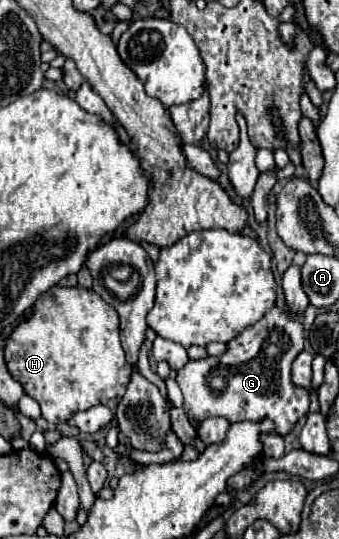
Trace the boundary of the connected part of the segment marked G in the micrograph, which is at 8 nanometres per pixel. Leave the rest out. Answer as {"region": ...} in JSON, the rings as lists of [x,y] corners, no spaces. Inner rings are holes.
{"region":[[[270,309],[256,325],[244,329],[228,343],[228,351],[220,357],[206,357],[190,361],[178,371],[176,383],[184,395],[184,411],[190,419],[224,417],[228,421],[260,421],[270,417],[276,421],[278,431],[288,435],[292,427],[308,413],[308,391],[294,387],[290,367],[302,351],[304,333],[302,325],[280,311]]]}

